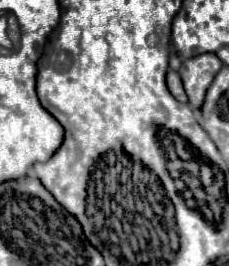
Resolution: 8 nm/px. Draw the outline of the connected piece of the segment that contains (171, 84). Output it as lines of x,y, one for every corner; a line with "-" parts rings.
173,69
167,71
167,87
169,87
169,91
171,91
171,95
173,95
175,99
179,99
181,103
187,103
187,95
185,95
181,77
179,77
179,73
173,71

